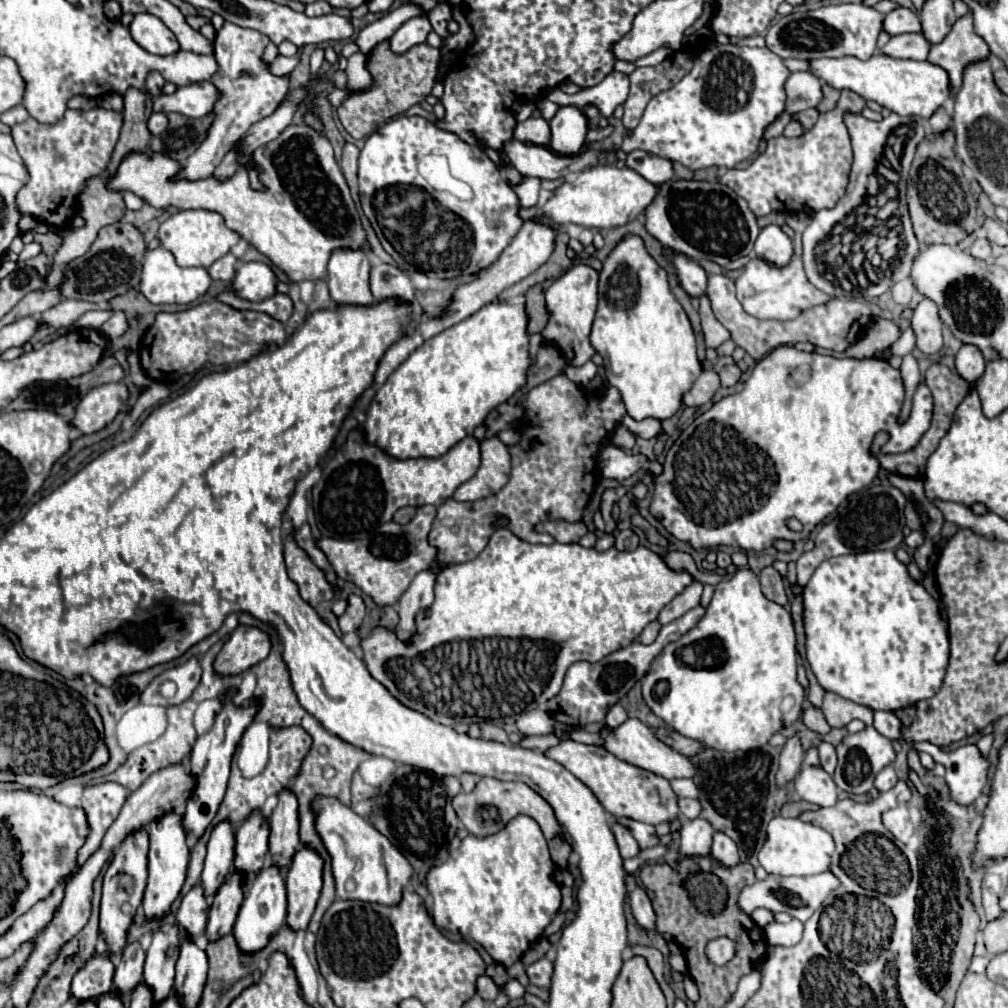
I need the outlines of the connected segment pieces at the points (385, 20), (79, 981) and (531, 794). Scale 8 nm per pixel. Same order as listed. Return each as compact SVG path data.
M402 5L402 7L398 7L396 11L386 13L382 19L370 23L368 27L364 27L364 29L358 33L358 37L356 37L358 49L360 49L364 55L368 55L376 43L392 37L402 23L406 23L408 19L412 19L412 17L418 15L422 15L422 11L420 11L420 7L416 7L416 5Z
M94 955L84 969L80 969L72 979L72 997L76 1001L98 1001L98 997L112 991L114 965L108 955Z
M482 777L480 783L474 787L474 791L456 795L454 811L460 817L460 821L464 821L464 827L468 829L468 833L472 833L474 837L494 835L508 821L512 821L514 817L528 815L540 825L540 829L542 829L542 833L544 833L544 837L548 841L550 857L552 857L554 865L556 867L566 867L566 863L568 863L568 857L570 857L572 849L570 849L570 845L566 843L566 839L562 835L562 829L560 829L560 825L558 825L558 821L554 817L552 807L534 789L530 789L526 783L510 783L510 781L498 781L498 779L492 779L492 777Z

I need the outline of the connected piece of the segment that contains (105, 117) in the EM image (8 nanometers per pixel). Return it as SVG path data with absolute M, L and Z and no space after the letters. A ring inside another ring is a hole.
M100 107L90 111L68 109L64 119L54 125L38 123L32 117L14 125L12 139L30 173L30 181L20 189L16 197L20 213L30 213L38 221L54 227L66 227L76 213L76 195L84 189L84 181L92 175L100 175L108 165L120 135L120 127L122 113L106 111Z

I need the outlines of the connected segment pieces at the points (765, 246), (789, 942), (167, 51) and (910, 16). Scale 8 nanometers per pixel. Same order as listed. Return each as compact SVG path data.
M768 225L760 231L754 253L774 267L786 267L794 255L794 249L790 237L778 225Z
M792 919L790 923L770 923L764 927L764 939L770 945L794 947L802 937L802 923Z
M138 13L134 15L134 21L130 23L130 33L132 39L136 39L136 43L154 53L154 55L174 55L180 51L180 45L174 37L174 33L160 23L160 19L156 19L154 15L148 13Z
M898 7L884 15L882 29L888 35L900 35L900 33L920 33L920 21L918 15L906 7Z

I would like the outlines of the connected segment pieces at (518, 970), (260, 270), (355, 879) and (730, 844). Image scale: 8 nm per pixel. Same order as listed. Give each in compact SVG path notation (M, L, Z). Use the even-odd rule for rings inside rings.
M516 961L516 963L508 969L508 975L514 977L514 979L518 979L524 987L528 985L528 975L526 975L526 969L524 969L524 965L522 965L520 961Z
M240 263L234 279L234 293L248 301L264 301L276 295L276 275L266 263Z
M316 795L312 799L312 811L314 811L314 827L320 835L328 855L332 857L332 875L336 881L336 895L340 899L358 899L358 901L370 901L370 903L384 903L392 905L398 903L402 897L402 887L412 877L412 867L408 867L408 861L388 839L376 831L366 819L356 815L348 805L340 803L334 797ZM352 857L358 857L362 867L354 871Z
M714 833L714 843L712 843L712 857L724 865L724 867L734 867L740 863L738 859L738 847L736 843L724 835L724 833Z

